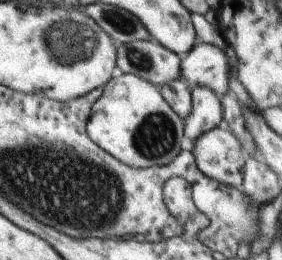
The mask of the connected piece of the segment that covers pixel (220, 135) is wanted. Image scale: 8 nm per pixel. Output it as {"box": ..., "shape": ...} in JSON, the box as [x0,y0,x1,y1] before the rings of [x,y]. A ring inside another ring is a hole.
{"box":[193,126,248,188],"shape":[[[216,126],[200,134],[194,140],[193,156],[204,176],[224,186],[241,188],[248,156],[231,130]]]}

